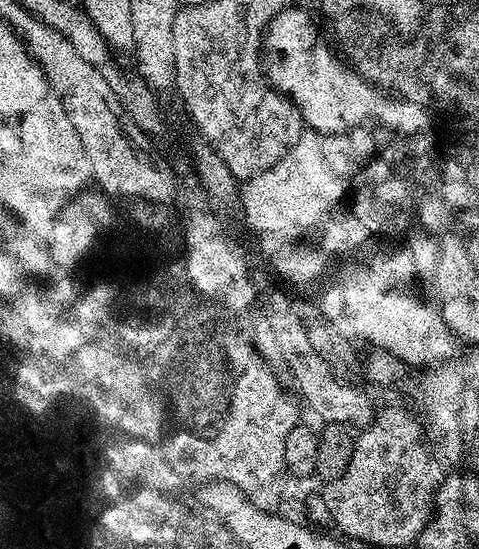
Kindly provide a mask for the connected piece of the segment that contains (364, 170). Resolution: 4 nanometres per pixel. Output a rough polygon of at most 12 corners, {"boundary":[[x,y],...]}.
{"boundary":[[368,127],[347,134],[356,173],[353,217],[374,237],[408,233],[415,196],[376,159]]}

